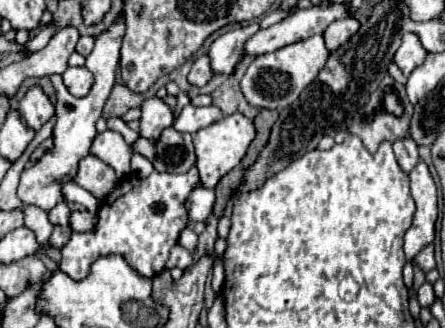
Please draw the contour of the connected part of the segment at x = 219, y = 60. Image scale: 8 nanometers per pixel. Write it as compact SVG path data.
M252 23L248 27L238 27L238 29L232 29L224 35L220 35L212 47L210 47L210 67L212 67L212 73L216 75L230 75L234 65L238 63L238 59L242 57L244 53L244 43L246 39L250 39L250 35L254 35L258 31L258 25Z

